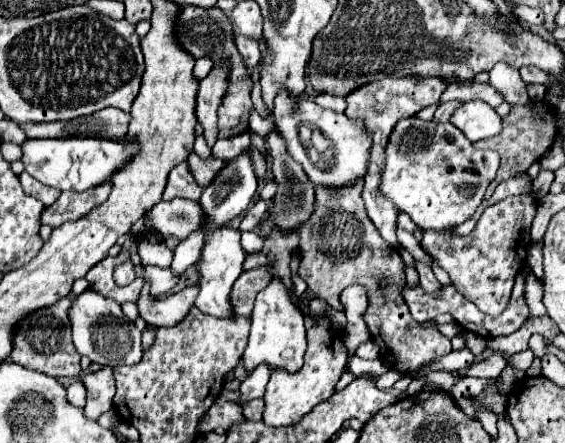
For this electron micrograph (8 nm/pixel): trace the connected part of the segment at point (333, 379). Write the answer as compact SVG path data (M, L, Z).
M314 299L310 303L310 311L314 315L318 315L320 319L314 321L316 325L312 329L308 329L308 349L306 349L306 357L304 357L306 359L304 367L298 373L288 373L288 371L280 371L280 369L272 371L272 377L266 387L266 395L264 395L266 407L264 407L264 415L262 415L262 421L268 427L292 427L292 425L300 423L300 417L308 415L318 403L330 399L340 375L344 373L346 349L344 349L340 337L328 335L332 321L324 315L326 307L328 305L320 299Z

